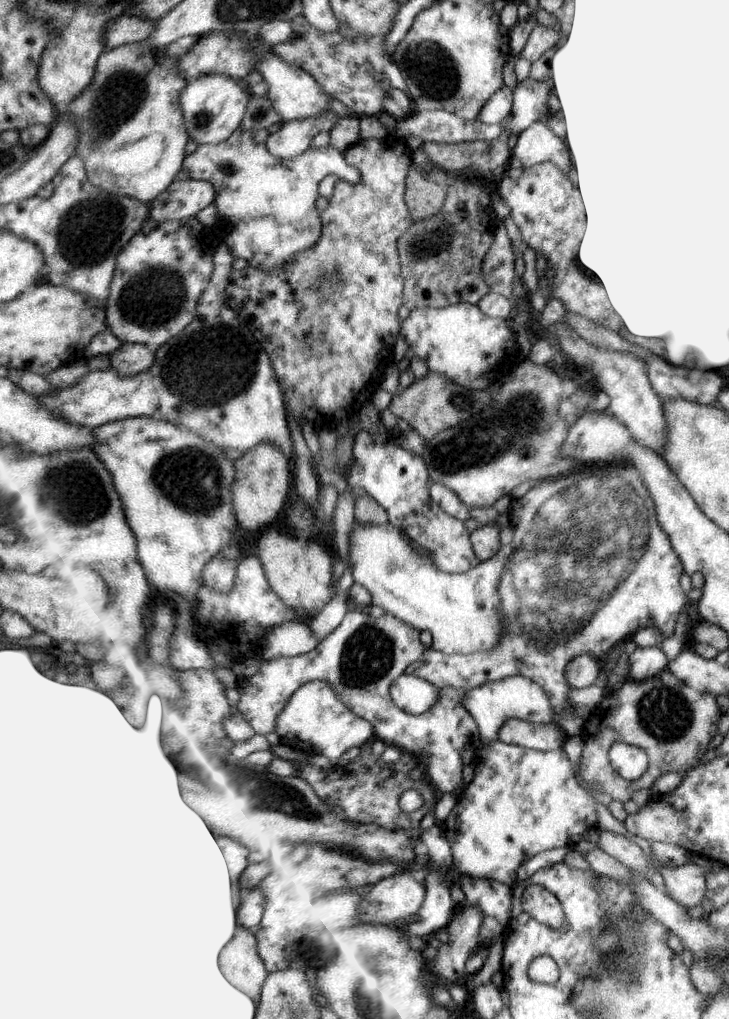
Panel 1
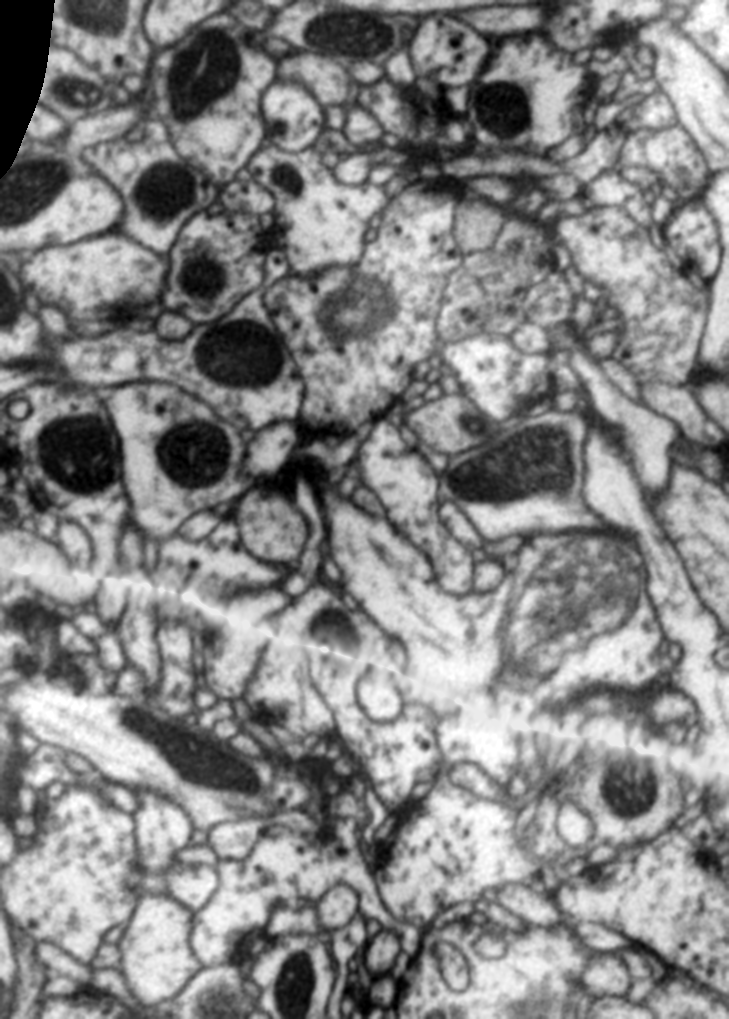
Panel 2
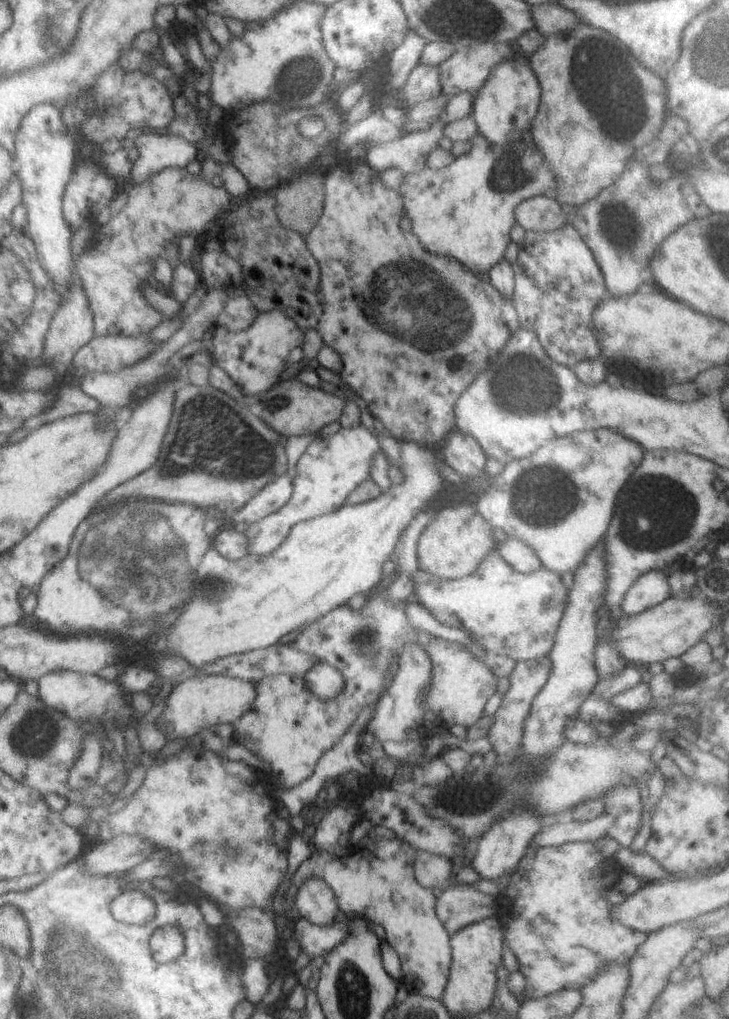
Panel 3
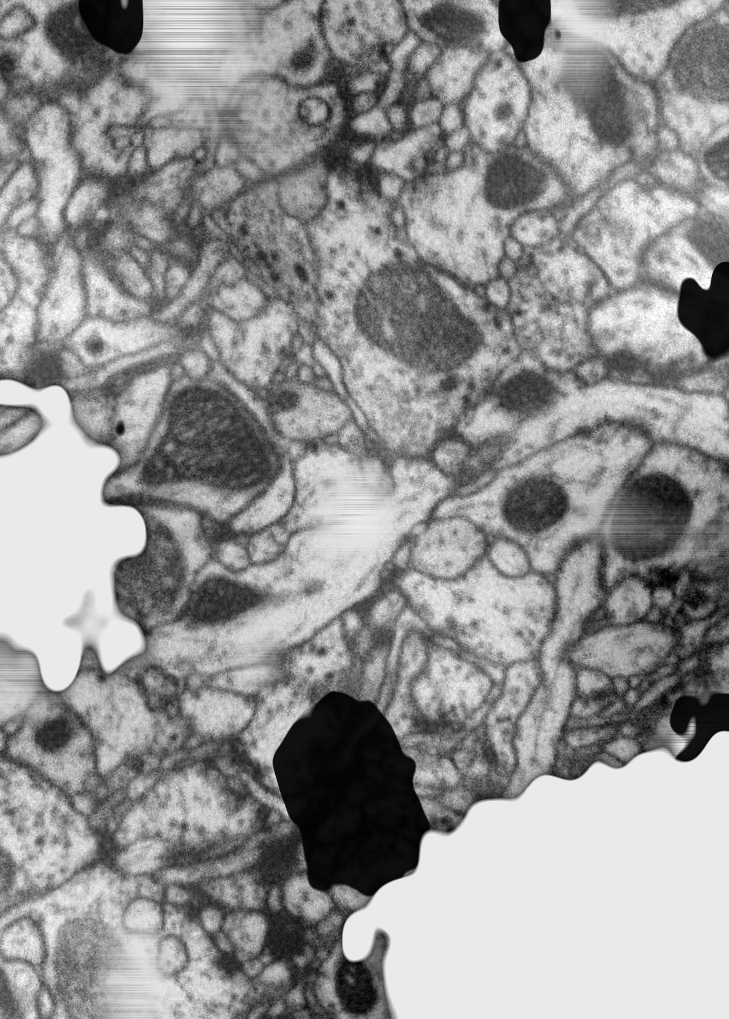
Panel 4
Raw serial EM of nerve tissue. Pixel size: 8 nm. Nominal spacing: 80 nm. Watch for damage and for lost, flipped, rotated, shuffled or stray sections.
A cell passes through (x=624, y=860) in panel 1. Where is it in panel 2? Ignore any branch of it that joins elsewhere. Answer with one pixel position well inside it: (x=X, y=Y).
(x=537, y=910)

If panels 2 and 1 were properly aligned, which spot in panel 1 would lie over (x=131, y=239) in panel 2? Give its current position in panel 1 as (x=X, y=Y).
(x=68, y=285)

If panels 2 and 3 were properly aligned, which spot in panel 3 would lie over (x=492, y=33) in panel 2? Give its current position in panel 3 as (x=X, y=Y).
(x=324, y=2)

